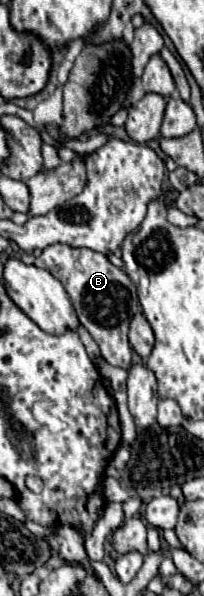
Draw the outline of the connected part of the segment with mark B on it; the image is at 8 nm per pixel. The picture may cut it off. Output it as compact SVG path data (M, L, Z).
M68 245L46 247L34 265L50 271L64 285L80 323L98 343L102 357L110 365L130 369L132 347L128 343L128 325L134 313L140 311L136 289L130 277L124 271L116 269L106 255L90 249L74 249Z

